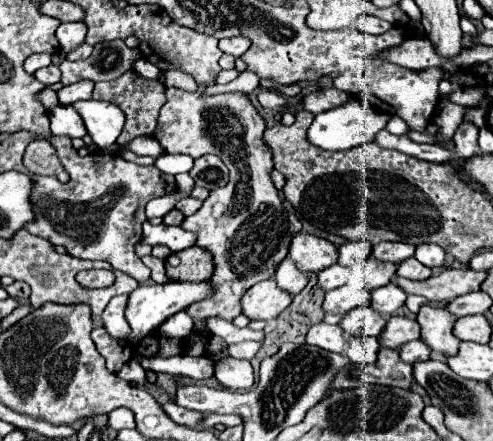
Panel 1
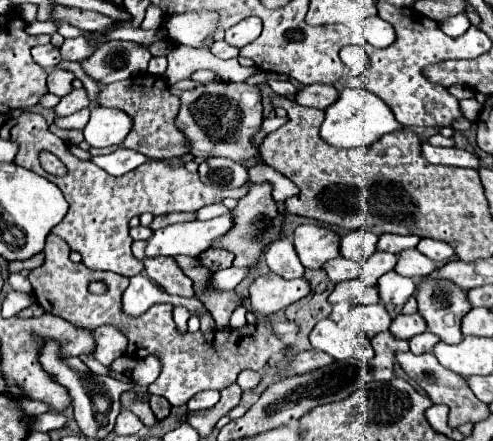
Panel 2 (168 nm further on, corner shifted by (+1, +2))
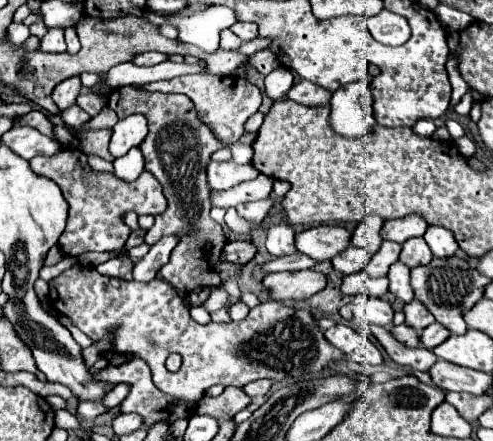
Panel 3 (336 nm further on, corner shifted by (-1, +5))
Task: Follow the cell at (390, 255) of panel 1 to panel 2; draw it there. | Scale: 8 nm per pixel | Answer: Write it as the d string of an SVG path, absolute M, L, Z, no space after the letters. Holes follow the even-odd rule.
M382 234L378 240L378 250L386 250L392 254L400 254L406 248L414 248L420 242L420 236L408 234L408 236L396 236L396 234Z

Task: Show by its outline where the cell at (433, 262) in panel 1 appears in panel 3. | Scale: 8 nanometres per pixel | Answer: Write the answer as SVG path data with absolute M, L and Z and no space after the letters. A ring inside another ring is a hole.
M428 227L428 231L424 233L424 241L428 243L430 251L436 257L452 257L458 251L458 243L452 235L452 231L444 229L444 227Z

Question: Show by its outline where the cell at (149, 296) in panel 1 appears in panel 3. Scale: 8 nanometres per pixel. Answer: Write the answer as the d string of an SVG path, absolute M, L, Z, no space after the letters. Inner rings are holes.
M294 253L294 255L288 255L288 257L280 257L280 259L272 259L272 261L266 261L260 265L260 271L262 273L272 273L272 271L300 271L300 269L310 269L314 267L316 263L302 255L302 253Z

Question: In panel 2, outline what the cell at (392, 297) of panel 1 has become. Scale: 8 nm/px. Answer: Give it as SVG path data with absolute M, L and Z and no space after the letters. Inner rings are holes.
M394 270L386 272L380 280L378 280L378 288L380 288L380 302L382 304L392 304L392 306L404 306L408 302L408 298L414 294L416 284L412 278L400 276Z

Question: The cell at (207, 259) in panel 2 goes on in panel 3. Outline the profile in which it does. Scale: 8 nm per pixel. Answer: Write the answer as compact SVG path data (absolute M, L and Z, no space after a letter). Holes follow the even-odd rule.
M232 241L232 243L226 243L226 247L222 249L220 261L226 261L226 263L248 263L254 255L256 255L254 243Z

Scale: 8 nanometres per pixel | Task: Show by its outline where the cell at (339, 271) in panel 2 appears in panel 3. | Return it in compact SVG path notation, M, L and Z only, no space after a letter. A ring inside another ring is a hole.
M348 247L346 251L342 251L340 255L336 255L332 259L332 265L336 271L340 271L342 275L350 275L356 271L362 271L368 263L370 255L358 247Z

